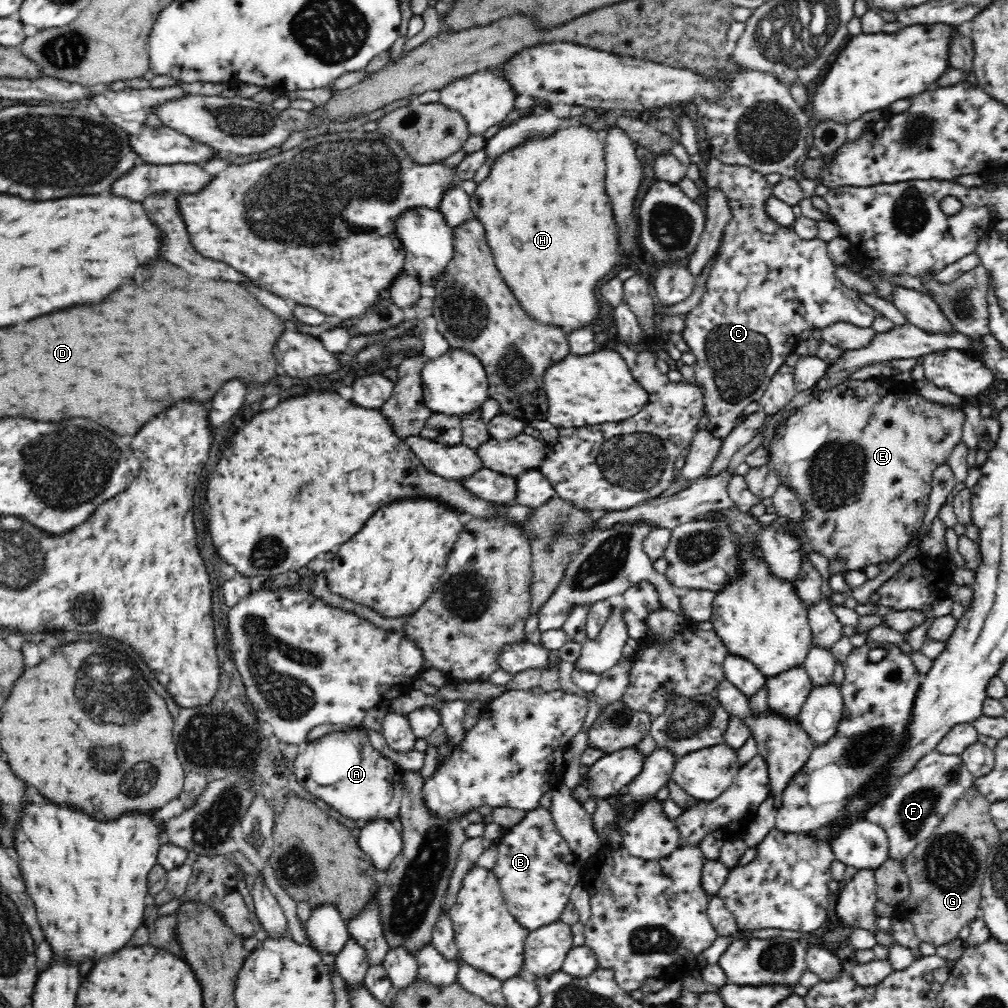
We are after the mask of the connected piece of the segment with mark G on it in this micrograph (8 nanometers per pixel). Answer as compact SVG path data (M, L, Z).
M968 790L964 798L942 819L933 833L920 841L902 861L906 876L909 878L910 894L902 902L902 908L908 910L908 918L914 927L916 937L922 942L935 947L953 942L968 924L968 920L981 917L981 886L983 876L988 872L992 850L999 841L1001 830L996 828L990 817L991 803L977 790Z

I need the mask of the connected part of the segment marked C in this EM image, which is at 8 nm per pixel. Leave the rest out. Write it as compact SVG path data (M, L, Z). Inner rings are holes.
M714 156L704 158L701 171L707 188L701 204L705 208L708 192L719 190L727 198L731 218L722 230L723 236L704 284L706 290L697 306L688 313L686 328L681 333L696 356L693 367L696 382L703 388L708 432L724 442L738 426L748 404L762 398L771 378L795 352L803 330L823 329L838 322L848 322L860 328L872 327L877 311L864 303L856 290L849 289L836 278L834 271L837 265L828 257L826 242L818 238L799 238L792 225L782 226L772 221L766 213L766 200L773 188L764 175L747 166L720 162Z

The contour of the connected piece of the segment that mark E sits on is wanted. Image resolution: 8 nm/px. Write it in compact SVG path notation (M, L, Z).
M893 374L870 380L842 381L820 393L818 399L799 407L796 413L784 420L780 434L767 439L769 461L772 461L773 468L777 471L779 484L788 487L788 490L798 497L804 512L804 535L808 541L808 548L826 558L829 574L844 575L846 571L863 570L870 564L892 562L906 550L912 538L922 528L922 520L928 510L934 470L941 464L947 463L953 448L962 441L965 422L966 415L961 407L932 403L902 381L898 381Z

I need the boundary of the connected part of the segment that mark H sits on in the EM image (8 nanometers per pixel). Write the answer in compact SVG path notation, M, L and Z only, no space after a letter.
M576 123L564 127L543 139L532 139L501 154L496 158L489 176L478 183L476 191L469 195L470 207L474 213L474 218L482 222L484 228L486 228L486 240L488 240L488 246L492 248L496 266L498 266L504 282L512 290L512 294L518 298L519 306L524 310L524 313L540 324L558 326L568 333L584 327L590 327L593 321L596 320L600 311L599 300L596 298L598 282L602 282L604 277L612 272L612 268L616 266L616 260L618 260L620 254L617 247L618 226L616 226L616 222L612 218L610 198L604 192L604 176L606 175L604 148L604 144L598 138L598 131L594 131L590 126Z

